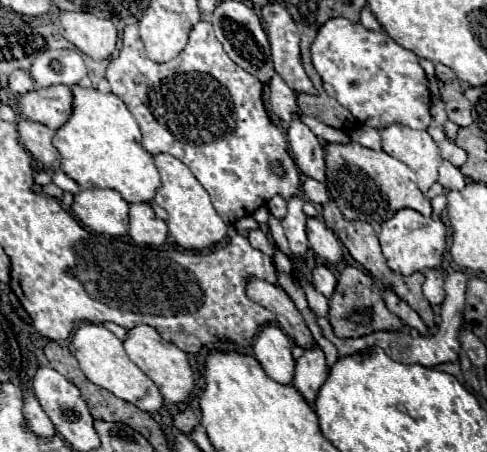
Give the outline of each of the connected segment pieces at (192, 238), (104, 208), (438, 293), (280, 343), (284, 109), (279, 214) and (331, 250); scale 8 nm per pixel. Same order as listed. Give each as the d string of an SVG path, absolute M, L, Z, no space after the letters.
M156 154L154 164L160 170L162 186L156 190L156 196L152 202L162 206L168 212L166 224L168 224L170 236L176 240L176 244L180 244L184 250L206 250L206 248L222 242L226 236L226 224L216 214L208 192L196 180L196 176L190 172L190 168L170 154Z
M88 188L74 194L74 216L98 234L124 236L128 232L128 202L108 188Z
M428 270L426 282L422 284L422 294L430 304L442 304L444 302L444 276L440 270Z
M268 324L262 328L254 342L254 356L272 380L280 384L292 382L294 376L292 342L278 326Z
M274 74L272 82L270 82L270 104L272 104L274 114L282 122L290 122L292 114L298 112L296 92L292 88L288 88L288 84L278 74Z
M274 196L274 198L268 202L268 208L270 208L270 212L272 212L278 220L282 220L282 218L286 216L286 200L284 200L282 196Z
M308 218L308 222L306 222L306 234L308 234L310 248L324 262L336 264L342 258L340 240L336 238L336 234L320 218Z

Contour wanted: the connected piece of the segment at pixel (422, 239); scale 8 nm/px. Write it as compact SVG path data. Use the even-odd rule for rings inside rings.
M402 208L390 220L380 226L380 246L394 272L404 276L414 272L424 272L428 268L438 268L442 264L442 252L446 248L446 228L438 218L424 218L420 212Z

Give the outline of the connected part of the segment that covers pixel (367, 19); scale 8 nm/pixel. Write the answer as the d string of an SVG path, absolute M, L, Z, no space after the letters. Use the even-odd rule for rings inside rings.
M364 8L364 10L362 10L362 20L360 20L360 24L362 24L366 30L372 30L372 32L382 32L380 22L374 18L374 14L372 14L368 8Z

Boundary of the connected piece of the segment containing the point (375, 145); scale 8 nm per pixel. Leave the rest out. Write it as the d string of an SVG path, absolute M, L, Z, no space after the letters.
M358 126L354 130L350 130L350 138L354 142L358 142L364 148L372 148L372 150L382 150L382 140L380 140L380 132L372 126Z

